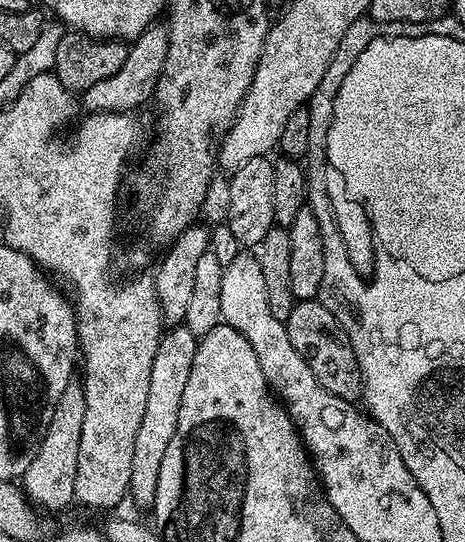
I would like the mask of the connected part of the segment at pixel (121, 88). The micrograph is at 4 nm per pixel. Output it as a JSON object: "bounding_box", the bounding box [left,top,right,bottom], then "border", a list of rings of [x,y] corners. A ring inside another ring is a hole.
{"bounding_box":[80,22,169,112],"border":[[[155,22],[141,32],[134,40],[129,41],[126,49],[126,61],[112,78],[104,78],[104,82],[96,82],[96,86],[88,86],[88,90],[81,93],[80,100],[86,103],[85,111],[92,112],[128,112],[141,104],[154,100],[154,91],[160,82],[160,74],[164,70],[164,58],[168,58],[169,27],[165,23]]]}

